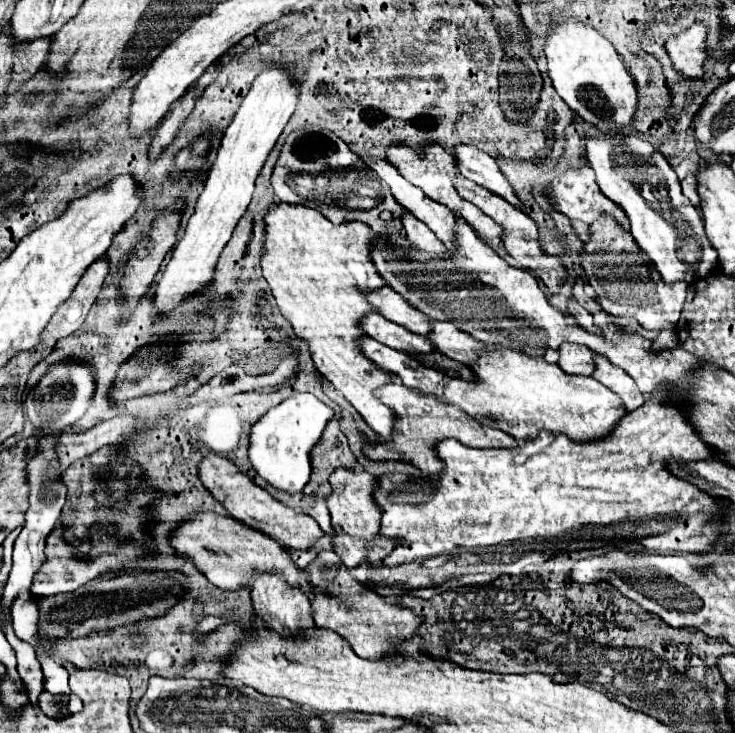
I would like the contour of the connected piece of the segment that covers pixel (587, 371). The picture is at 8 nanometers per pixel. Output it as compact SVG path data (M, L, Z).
M564 344L560 346L560 358L558 366L570 374L570 376L590 376L594 372L594 360L592 350L580 344Z

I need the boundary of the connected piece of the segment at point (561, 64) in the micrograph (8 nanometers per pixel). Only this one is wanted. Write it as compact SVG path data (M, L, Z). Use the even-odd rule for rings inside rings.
M578 18L552 20L546 34L544 56L548 60L548 76L560 98L588 124L602 132L608 128L630 126L630 116L636 112L636 86L622 64L620 54L596 28Z

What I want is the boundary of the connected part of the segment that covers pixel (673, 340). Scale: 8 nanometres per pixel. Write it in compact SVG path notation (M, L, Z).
M662 330L660 336L654 342L656 342L656 350L660 350L660 346L672 348L674 344L678 344L678 338L676 338L676 332L674 330Z

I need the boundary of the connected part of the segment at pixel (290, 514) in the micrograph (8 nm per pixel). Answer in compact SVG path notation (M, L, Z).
M206 454L202 458L202 462L198 464L198 478L200 478L202 486L228 510L228 514L232 518L244 522L246 526L254 524L252 526L254 530L270 536L272 540L276 540L284 546L306 548L308 544L312 544L314 540L318 540L322 536L322 530L316 524L316 520L312 520L310 516L302 514L302 512L296 512L296 510L284 506L282 502L278 502L276 498L272 498L270 492L256 486L228 458L222 458L218 454Z

